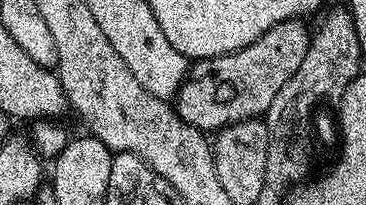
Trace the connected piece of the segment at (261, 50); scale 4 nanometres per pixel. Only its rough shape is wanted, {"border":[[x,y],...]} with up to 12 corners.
{"border":[[280,21],[197,60],[178,115],[203,133],[265,116],[312,31]]}

